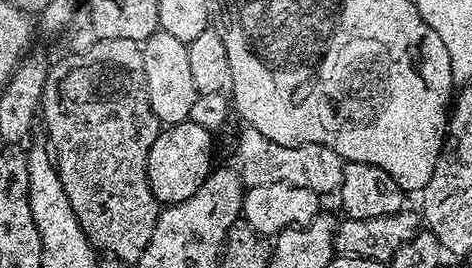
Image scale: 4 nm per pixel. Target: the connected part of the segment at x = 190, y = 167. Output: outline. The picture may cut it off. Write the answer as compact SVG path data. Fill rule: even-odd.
M190 121L167 125L160 130L157 141L153 141L153 149L149 149L147 162L147 180L160 204L180 203L203 187L203 182L213 170L211 139L212 132Z

